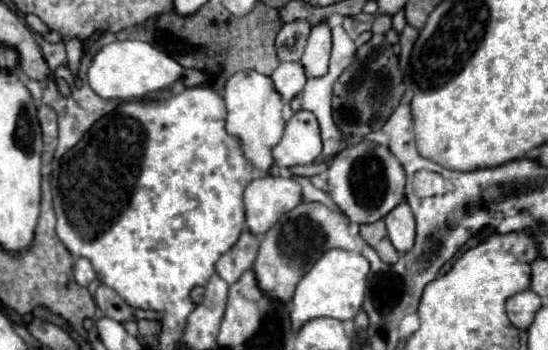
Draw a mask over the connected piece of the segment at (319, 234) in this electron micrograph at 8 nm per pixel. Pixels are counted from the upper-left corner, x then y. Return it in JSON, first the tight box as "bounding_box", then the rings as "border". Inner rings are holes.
{"bounding_box":[252,202,358,304],"border":[[[312,202],[308,206],[300,204],[300,206],[296,206],[296,210],[290,210],[284,216],[286,218],[280,218],[280,222],[276,226],[272,226],[272,230],[268,230],[268,234],[262,236],[264,240],[260,242],[258,258],[256,258],[252,270],[256,274],[260,290],[270,300],[278,300],[278,302],[286,304],[292,300],[292,294],[294,294],[300,278],[314,266],[314,262],[326,252],[328,246],[342,248],[342,250],[354,250],[358,242],[350,234],[348,218],[342,212],[332,210],[324,204],[318,204],[318,202]]]}

